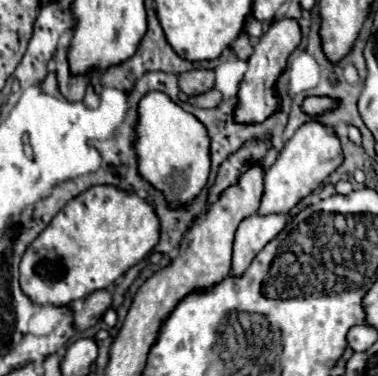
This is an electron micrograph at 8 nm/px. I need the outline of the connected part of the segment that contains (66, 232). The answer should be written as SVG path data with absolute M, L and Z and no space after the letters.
M94 185L68 201L48 223L48 227L28 245L20 261L20 285L24 293L38 305L70 305L74 299L84 299L92 291L108 289L126 273L126 269L146 259L158 241L160 219L146 199L114 185Z

